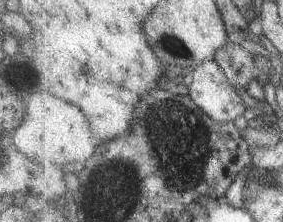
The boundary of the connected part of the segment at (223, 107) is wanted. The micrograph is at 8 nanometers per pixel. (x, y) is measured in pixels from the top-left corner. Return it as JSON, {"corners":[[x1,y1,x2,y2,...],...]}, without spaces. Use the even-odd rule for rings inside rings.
{"corners":[[209,60,193,70,194,81,191,96,219,123,237,121,247,113,243,95,225,74,220,63]]}

